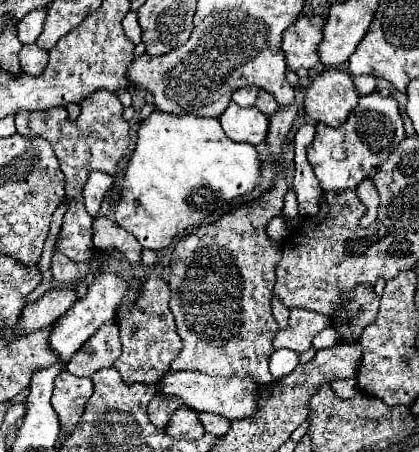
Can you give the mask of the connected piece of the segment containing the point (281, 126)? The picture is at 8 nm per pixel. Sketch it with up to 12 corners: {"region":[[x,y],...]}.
{"region":[[298,105],[278,107],[266,143],[274,155],[290,133]]}

